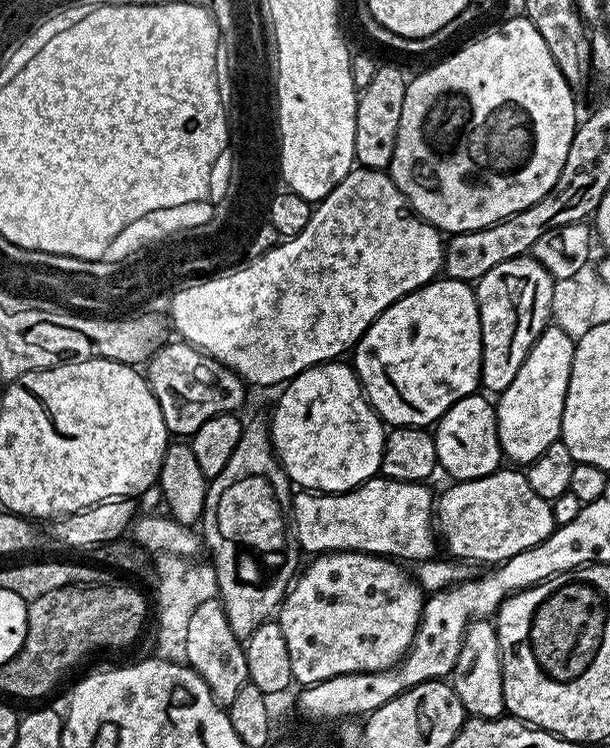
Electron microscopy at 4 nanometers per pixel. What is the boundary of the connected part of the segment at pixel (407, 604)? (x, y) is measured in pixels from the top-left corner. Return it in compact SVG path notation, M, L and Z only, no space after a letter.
M326 552L315 557L316 560L308 569L295 577L290 591L284 597L278 613L278 623L282 635L286 637L286 650L290 650L290 670L292 679L297 685L307 686L317 684L323 680L329 680L342 674L354 674L355 672L381 672L387 668L393 668L408 655L412 643L416 638L416 632L420 628L420 615L424 613L426 593L411 575L403 572L401 565L395 559L386 556L373 556L371 552Z

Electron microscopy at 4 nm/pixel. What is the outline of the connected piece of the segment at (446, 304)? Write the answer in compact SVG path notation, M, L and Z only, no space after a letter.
M437 278L424 288L403 296L364 331L354 355L356 377L364 387L364 396L385 425L402 428L435 425L453 402L473 395L481 387L482 326L473 285L463 280Z

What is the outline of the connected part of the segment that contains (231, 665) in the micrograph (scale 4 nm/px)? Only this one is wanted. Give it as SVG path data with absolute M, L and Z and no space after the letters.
M219 599L202 602L194 612L187 635L186 663L206 682L210 694L221 706L234 702L242 686L250 683L244 644L230 628L226 610Z

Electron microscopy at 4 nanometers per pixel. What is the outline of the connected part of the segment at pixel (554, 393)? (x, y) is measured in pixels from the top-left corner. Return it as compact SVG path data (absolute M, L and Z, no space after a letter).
M549 326L534 342L514 382L495 401L500 451L513 465L533 464L554 441L561 439L562 410L568 393L576 341L558 327Z

